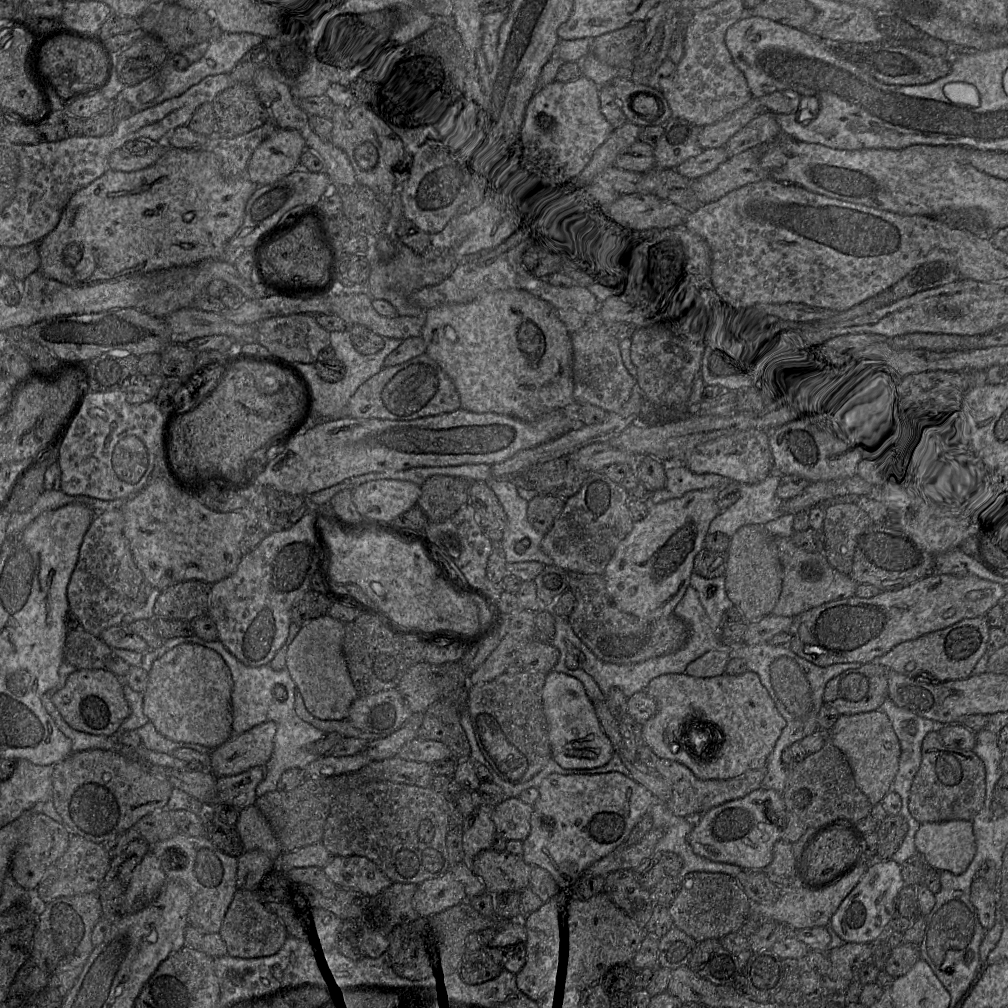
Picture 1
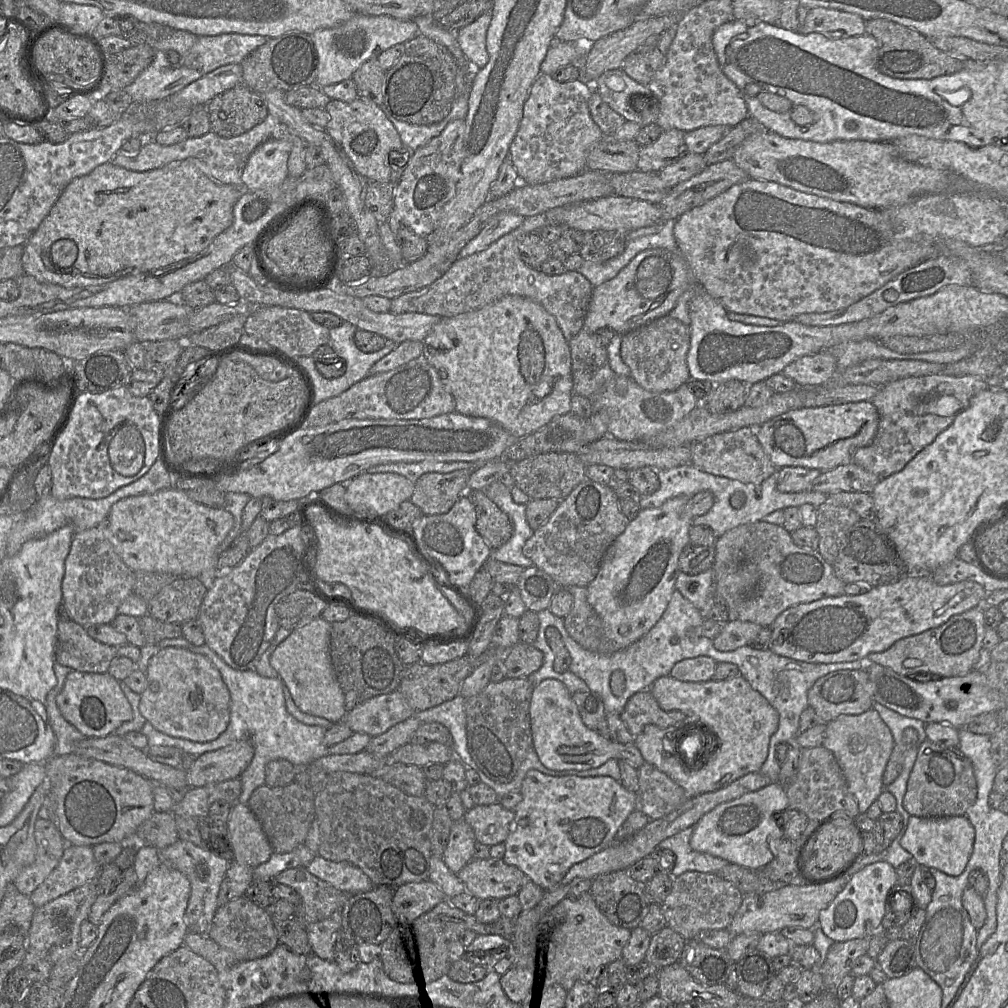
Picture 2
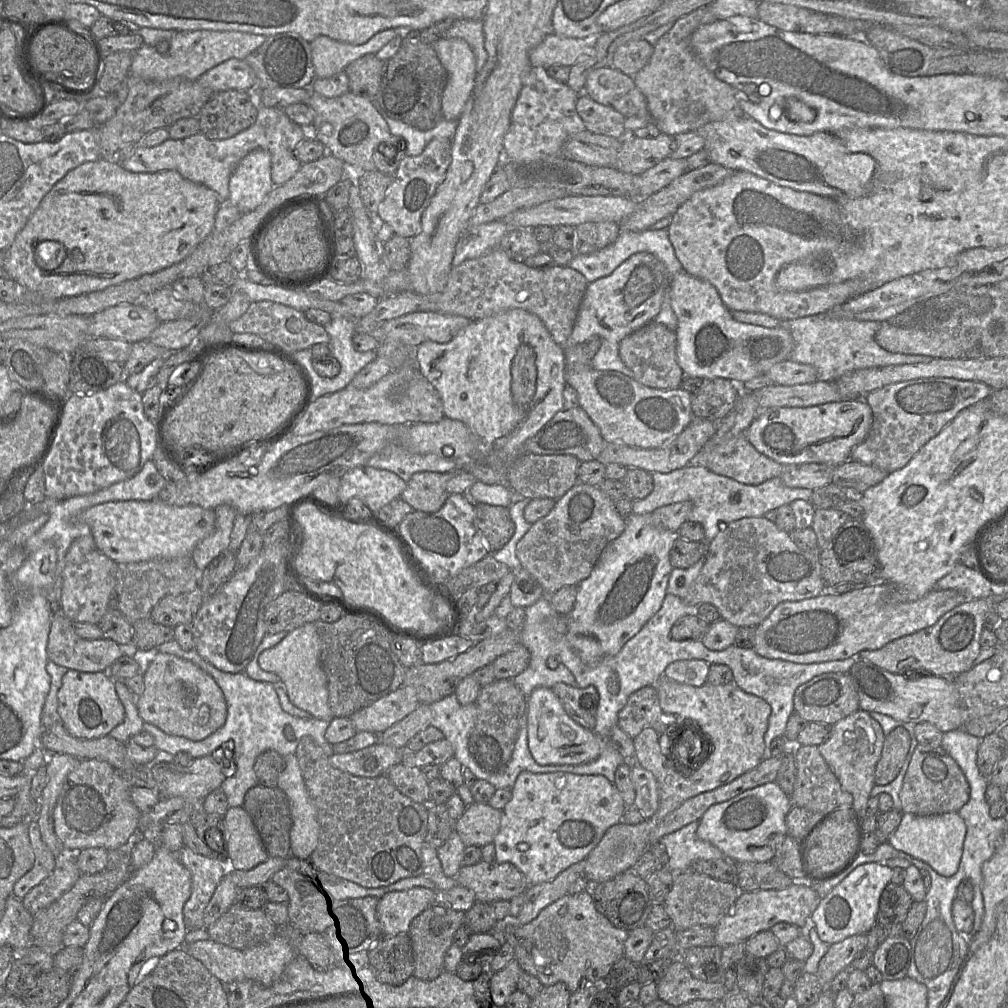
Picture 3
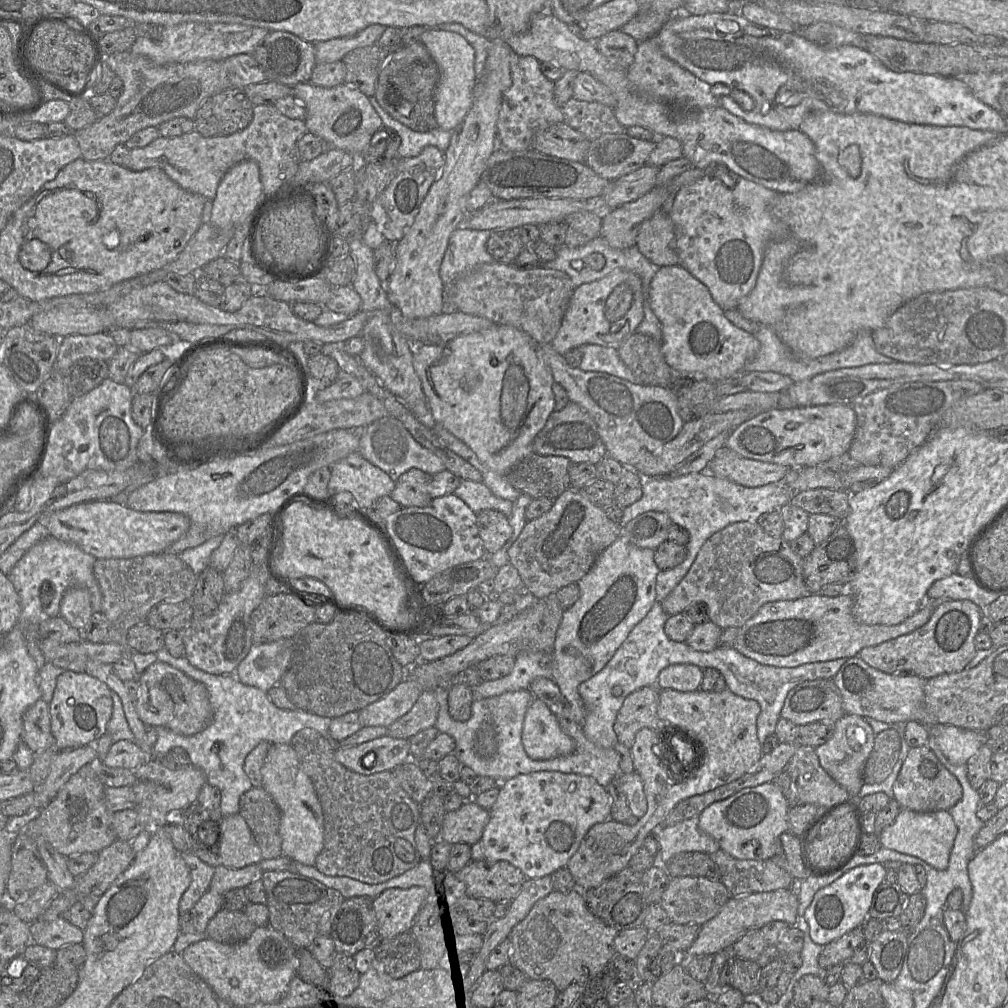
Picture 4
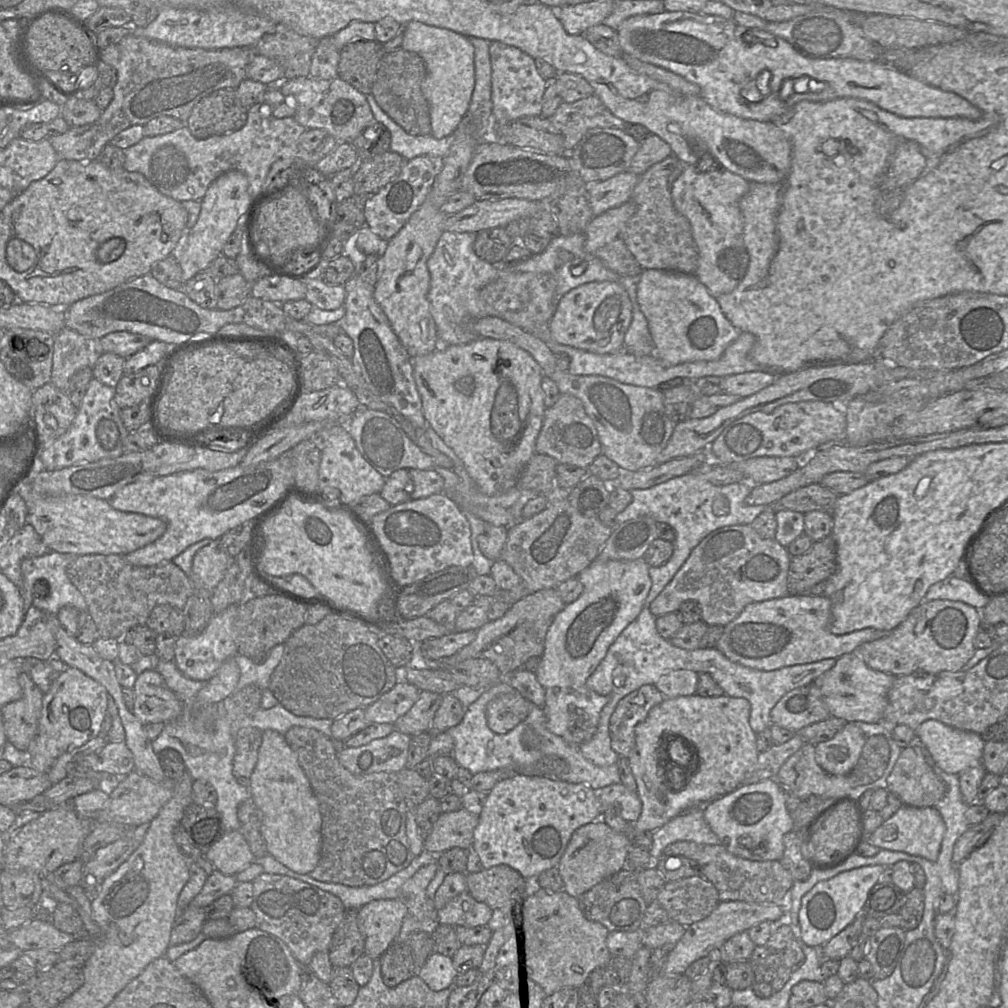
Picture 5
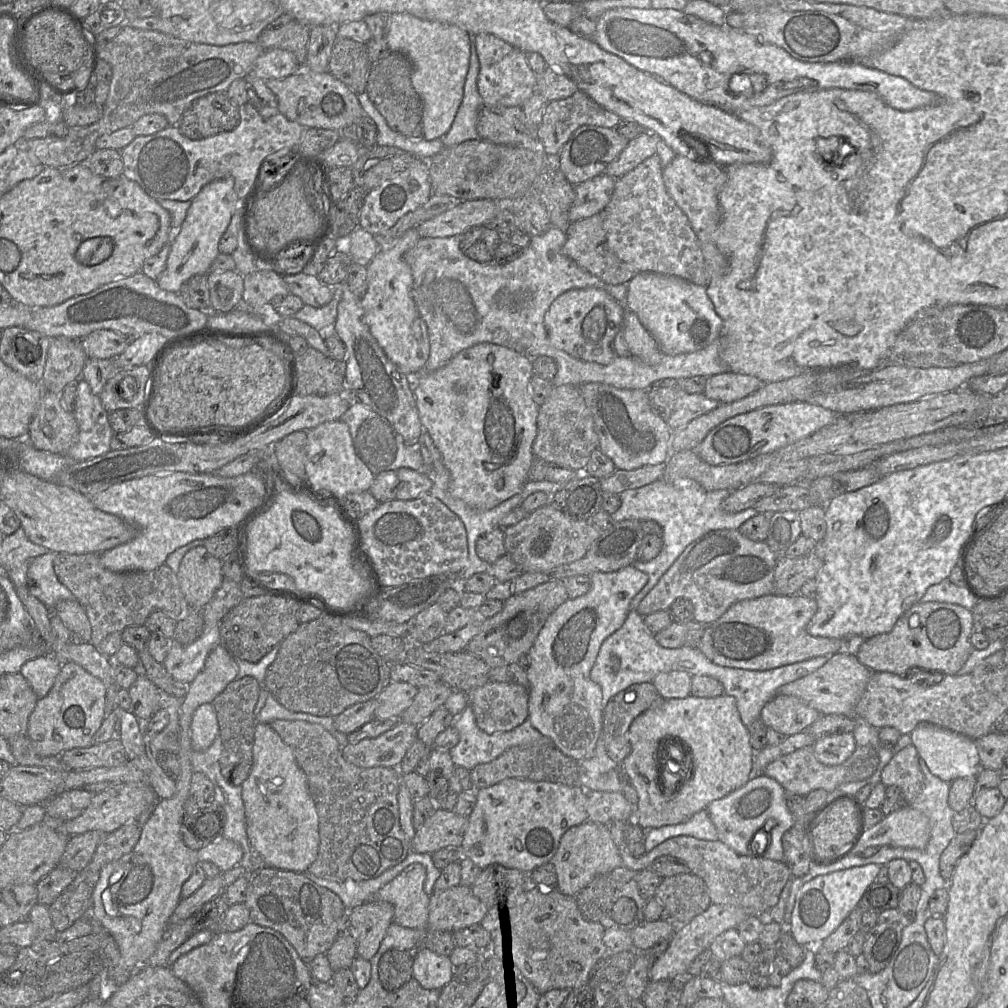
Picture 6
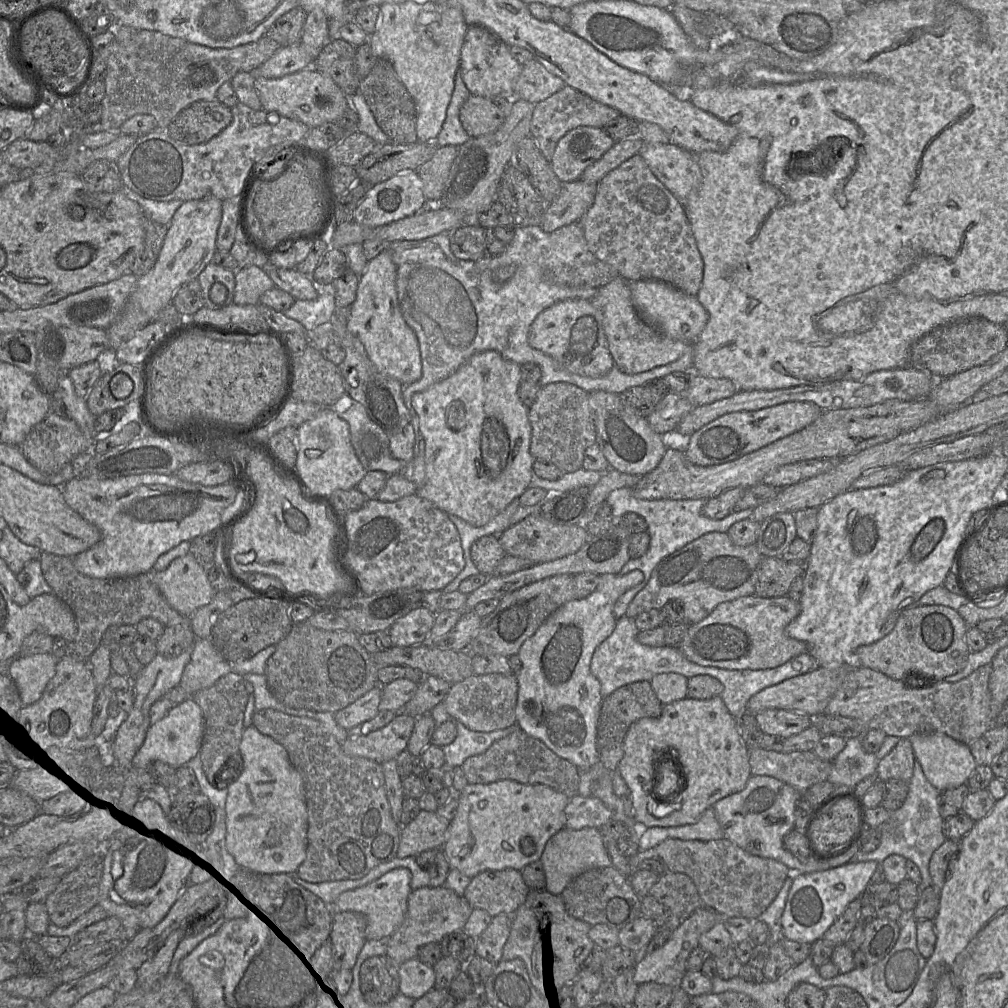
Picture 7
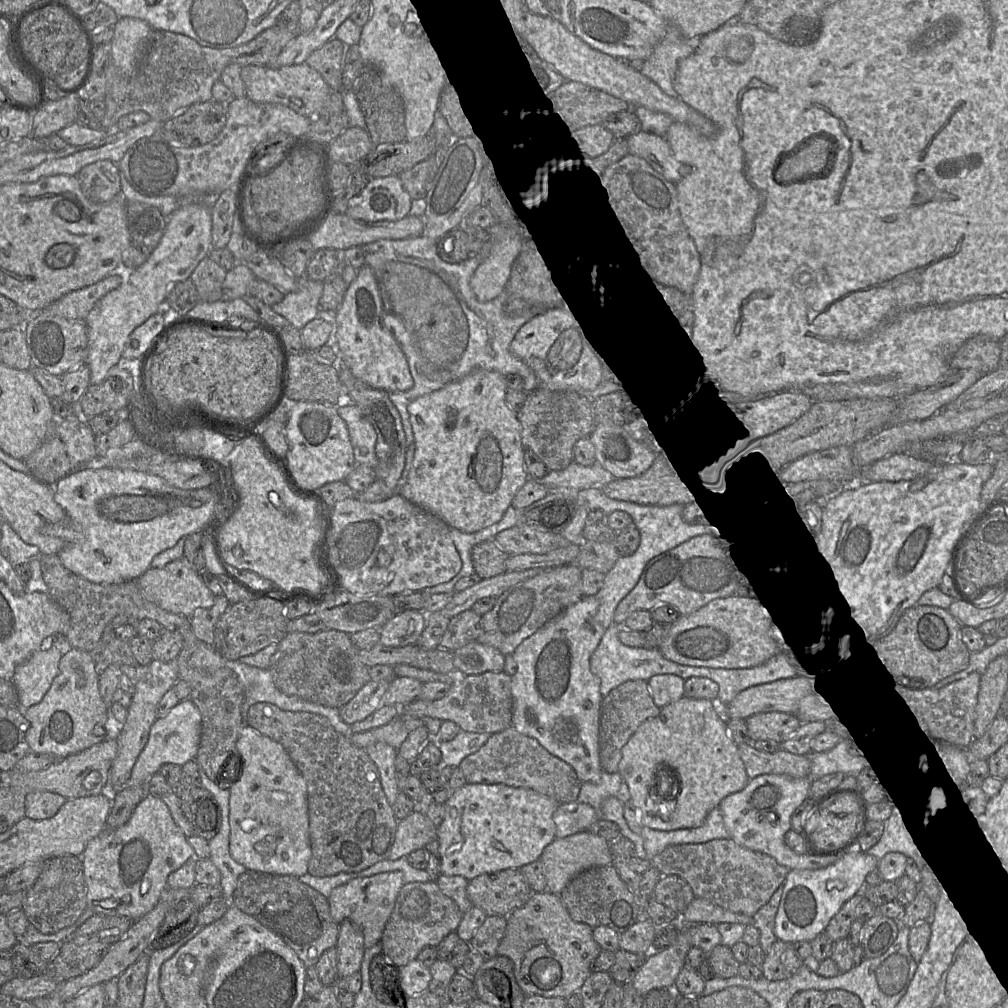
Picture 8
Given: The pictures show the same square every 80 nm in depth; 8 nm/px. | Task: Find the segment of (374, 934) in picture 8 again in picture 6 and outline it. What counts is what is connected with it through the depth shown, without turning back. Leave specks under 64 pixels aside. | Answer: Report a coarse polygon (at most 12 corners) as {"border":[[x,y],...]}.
{"border":[[412,864],[373,900],[392,904],[393,923],[425,929],[424,866]]}

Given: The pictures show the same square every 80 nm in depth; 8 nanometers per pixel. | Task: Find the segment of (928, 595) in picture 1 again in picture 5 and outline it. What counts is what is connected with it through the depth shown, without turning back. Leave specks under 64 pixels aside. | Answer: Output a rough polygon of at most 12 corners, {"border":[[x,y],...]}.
{"border":[[831,600],[751,603],[716,649],[772,671],[828,658],[892,632],[835,635]]}

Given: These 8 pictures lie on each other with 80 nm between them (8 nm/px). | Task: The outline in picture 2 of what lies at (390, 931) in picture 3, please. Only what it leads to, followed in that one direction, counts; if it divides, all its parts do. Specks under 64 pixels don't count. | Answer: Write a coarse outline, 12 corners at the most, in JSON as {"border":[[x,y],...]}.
{"border":[[432,881],[397,887],[392,908],[398,924],[416,918],[444,900]]}

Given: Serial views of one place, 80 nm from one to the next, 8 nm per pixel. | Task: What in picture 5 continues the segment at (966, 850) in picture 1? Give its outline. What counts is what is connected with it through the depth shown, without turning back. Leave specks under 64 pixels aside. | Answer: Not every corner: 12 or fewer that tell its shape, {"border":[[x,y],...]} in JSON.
{"border":[[902,805],[863,841],[936,861],[945,823]]}

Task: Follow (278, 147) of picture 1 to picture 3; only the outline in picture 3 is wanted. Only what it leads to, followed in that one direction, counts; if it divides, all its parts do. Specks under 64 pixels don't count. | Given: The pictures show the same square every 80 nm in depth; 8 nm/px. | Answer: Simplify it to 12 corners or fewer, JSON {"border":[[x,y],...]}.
{"border":[[255,149],[229,180],[230,201],[256,209],[274,188],[271,155]]}

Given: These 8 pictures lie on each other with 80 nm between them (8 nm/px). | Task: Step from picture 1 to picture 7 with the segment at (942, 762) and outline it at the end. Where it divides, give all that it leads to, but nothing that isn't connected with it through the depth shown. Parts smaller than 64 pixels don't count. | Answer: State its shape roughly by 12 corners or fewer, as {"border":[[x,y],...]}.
{"border":[[900,738],[879,760],[881,781],[909,783],[915,756],[908,738]]}

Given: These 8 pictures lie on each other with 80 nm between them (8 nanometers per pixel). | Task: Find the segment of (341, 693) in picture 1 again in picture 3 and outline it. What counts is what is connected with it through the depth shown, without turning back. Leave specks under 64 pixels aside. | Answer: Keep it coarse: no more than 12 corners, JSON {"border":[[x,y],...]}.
{"border":[[314,623],[259,655],[294,706],[334,718]]}

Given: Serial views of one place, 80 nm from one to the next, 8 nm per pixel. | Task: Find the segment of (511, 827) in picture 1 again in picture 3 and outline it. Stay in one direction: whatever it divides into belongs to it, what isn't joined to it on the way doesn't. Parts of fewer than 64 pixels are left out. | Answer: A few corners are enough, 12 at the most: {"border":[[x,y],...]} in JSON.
{"border":[[473,802],[454,821],[466,845],[492,843],[502,811]]}

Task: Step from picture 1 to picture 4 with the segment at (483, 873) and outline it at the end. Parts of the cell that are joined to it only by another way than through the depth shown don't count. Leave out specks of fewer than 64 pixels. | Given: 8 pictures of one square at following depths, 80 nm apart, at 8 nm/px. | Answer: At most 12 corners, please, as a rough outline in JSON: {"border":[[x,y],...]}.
{"border":[[471,861],[456,877],[475,899],[511,902],[527,878],[506,861]]}

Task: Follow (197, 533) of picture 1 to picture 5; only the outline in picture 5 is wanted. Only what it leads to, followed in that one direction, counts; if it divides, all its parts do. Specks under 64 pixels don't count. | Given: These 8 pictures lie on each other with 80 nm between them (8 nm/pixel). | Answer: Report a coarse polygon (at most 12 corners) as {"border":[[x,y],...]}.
{"border":[[15,492],[51,551],[126,555],[156,541],[161,519],[79,494]]}

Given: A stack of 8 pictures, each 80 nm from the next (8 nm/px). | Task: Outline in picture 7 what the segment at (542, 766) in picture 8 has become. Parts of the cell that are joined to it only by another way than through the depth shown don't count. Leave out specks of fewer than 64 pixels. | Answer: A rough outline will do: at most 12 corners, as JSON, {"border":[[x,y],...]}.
{"border":[[517,729],[467,758],[469,784],[578,795],[581,771]]}

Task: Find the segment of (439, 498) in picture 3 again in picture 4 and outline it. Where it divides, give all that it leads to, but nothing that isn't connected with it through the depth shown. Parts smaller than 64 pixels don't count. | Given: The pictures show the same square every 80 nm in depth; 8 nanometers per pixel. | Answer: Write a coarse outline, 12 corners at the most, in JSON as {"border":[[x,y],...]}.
{"border":[[417,468],[389,496],[402,507],[426,507],[432,476]]}

